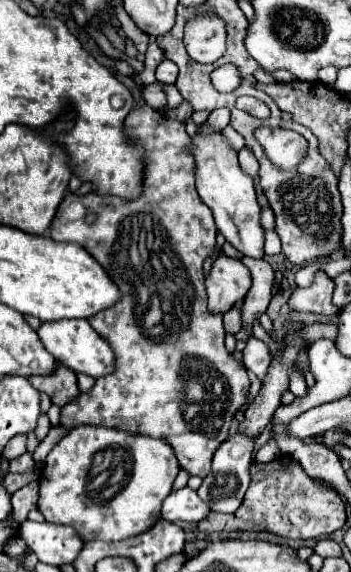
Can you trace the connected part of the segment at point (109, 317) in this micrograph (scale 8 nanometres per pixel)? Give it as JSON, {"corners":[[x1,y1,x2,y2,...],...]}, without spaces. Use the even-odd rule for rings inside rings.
{"corners":[[148,105,134,107,126,121,134,121,136,127,128,125,126,133,136,137,138,145,142,145,146,151,148,167,144,177,144,193,134,201,100,197,96,193,88,193,84,197,66,195,60,207,80,201,88,209,84,223,90,227,52,227,50,231,50,237,56,241,76,241,86,247,94,259,106,265,108,275,122,293,122,299,116,303,116,307,100,311,88,319,90,325,112,345,116,353,116,373,96,379,96,385,88,393,80,393,72,403,68,403,62,409,60,425,68,429,78,425,96,425,160,435,172,445,180,467,190,475,204,479,210,473,216,449,228,439,230,421,238,407,246,403,250,387,246,369,240,367,234,355,230,355,224,347,226,333,222,327,222,315,214,317,208,313,204,277,200,281,200,265,214,251,218,229,214,225,212,211,196,193,194,161,190,155,192,141,184,123,168,119],[212,367,218,367,218,395,210,389]]}

